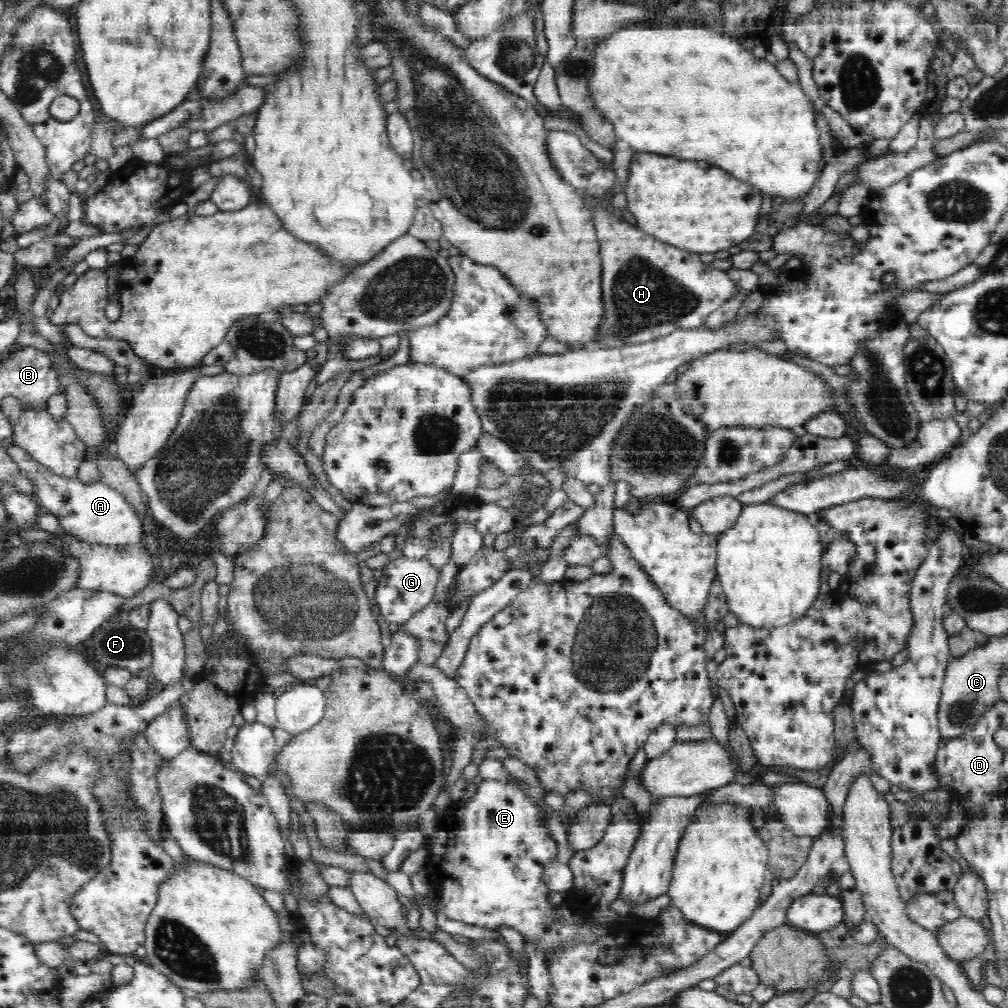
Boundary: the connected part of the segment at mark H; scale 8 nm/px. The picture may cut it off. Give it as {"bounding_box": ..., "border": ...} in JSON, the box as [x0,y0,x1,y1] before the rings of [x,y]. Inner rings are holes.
{"bounding_box":[594,212,741,347],"border":[[[594,212],[594,226],[600,241],[602,259],[603,322],[595,347],[620,347],[658,340],[676,329],[690,330],[703,326],[706,317],[734,298],[741,287],[736,285],[724,270],[710,268],[698,260],[699,255],[688,254],[676,246],[668,246],[644,232],[637,225],[624,224],[610,212]]]}

